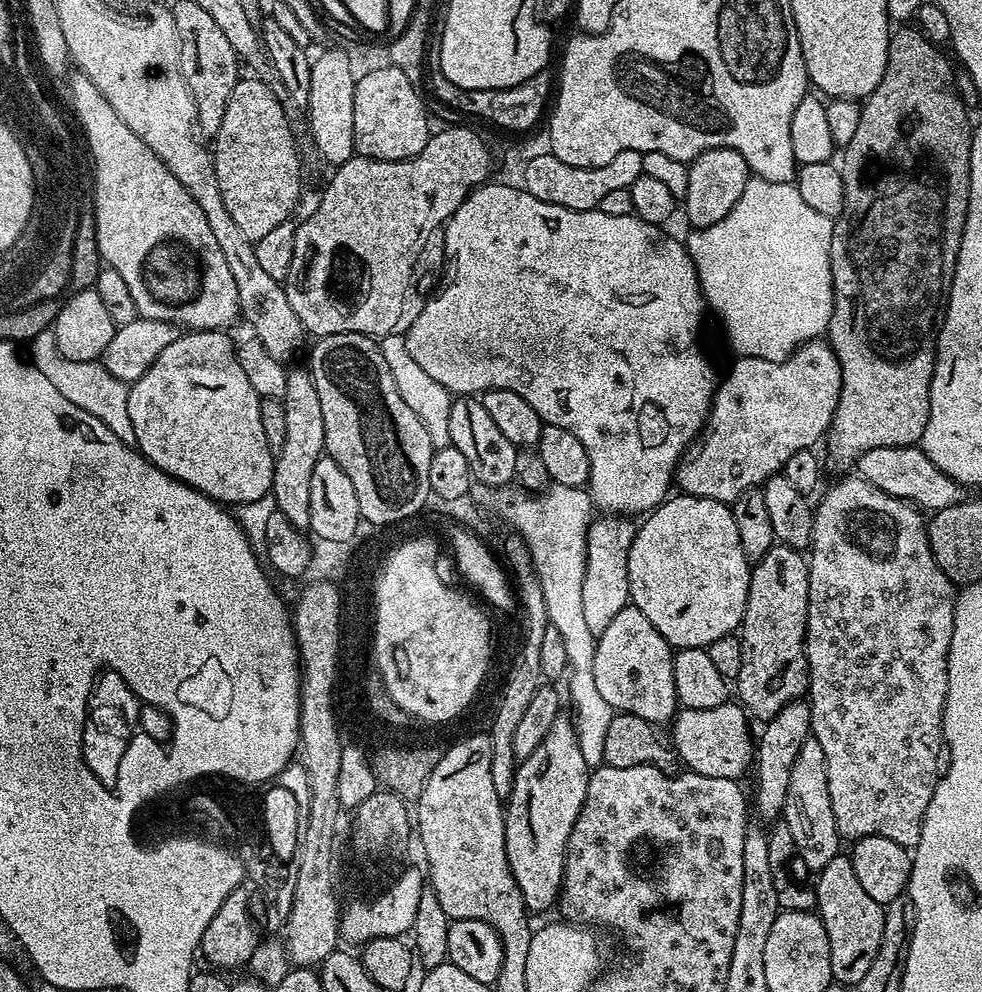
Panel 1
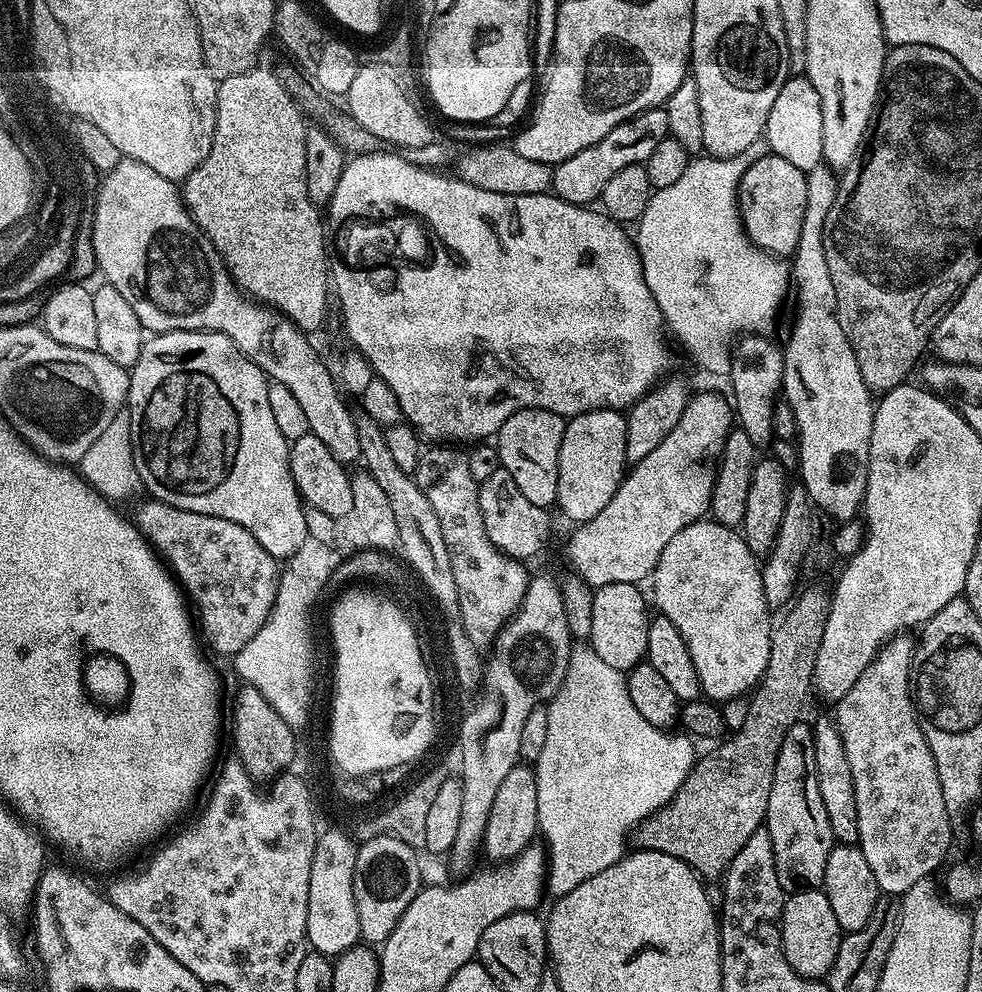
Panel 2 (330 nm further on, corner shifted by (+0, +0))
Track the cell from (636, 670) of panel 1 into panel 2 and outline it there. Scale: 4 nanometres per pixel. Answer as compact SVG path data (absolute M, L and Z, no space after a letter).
M614 582L592 592L592 639L590 646L606 666L625 674L647 657L646 630L650 611L635 584Z

